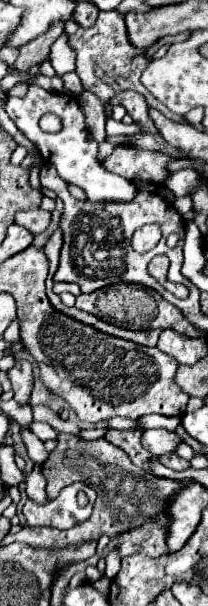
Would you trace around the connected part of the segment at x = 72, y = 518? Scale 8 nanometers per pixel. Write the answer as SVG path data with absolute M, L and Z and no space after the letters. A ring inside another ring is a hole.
M79 481L67 485L59 493L59 497L47 505L37 505L33 501L27 501L23 507L23 515L29 527L55 527L55 529L68 530L91 517L93 503L95 503L95 491ZM77 491L85 491L89 495L87 507L77 505L75 499Z

